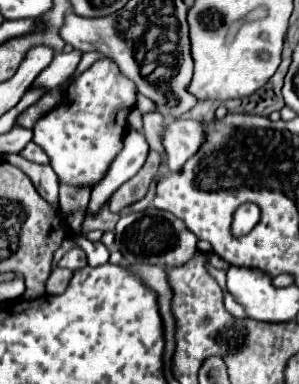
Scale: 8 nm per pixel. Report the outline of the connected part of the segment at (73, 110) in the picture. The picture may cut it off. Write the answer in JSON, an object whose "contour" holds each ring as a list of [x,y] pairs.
{"contour":[[[110,58],[94,62],[66,88],[64,100],[34,124],[34,142],[48,154],[50,166],[64,184],[94,186],[122,150],[126,116],[136,104],[136,86],[122,76]]]}

